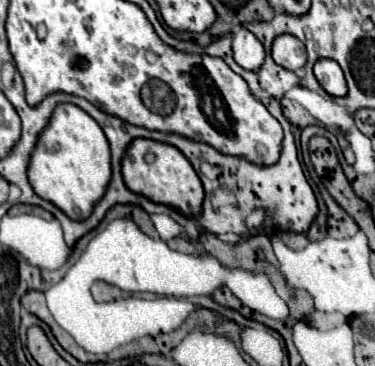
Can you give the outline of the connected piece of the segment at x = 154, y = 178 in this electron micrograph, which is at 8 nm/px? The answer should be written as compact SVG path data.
M149 138L131 140L121 160L121 174L129 190L145 194L147 198L153 198L153 202L169 204L181 210L185 216L201 214L201 202L203 202L201 180L191 162L175 146Z

